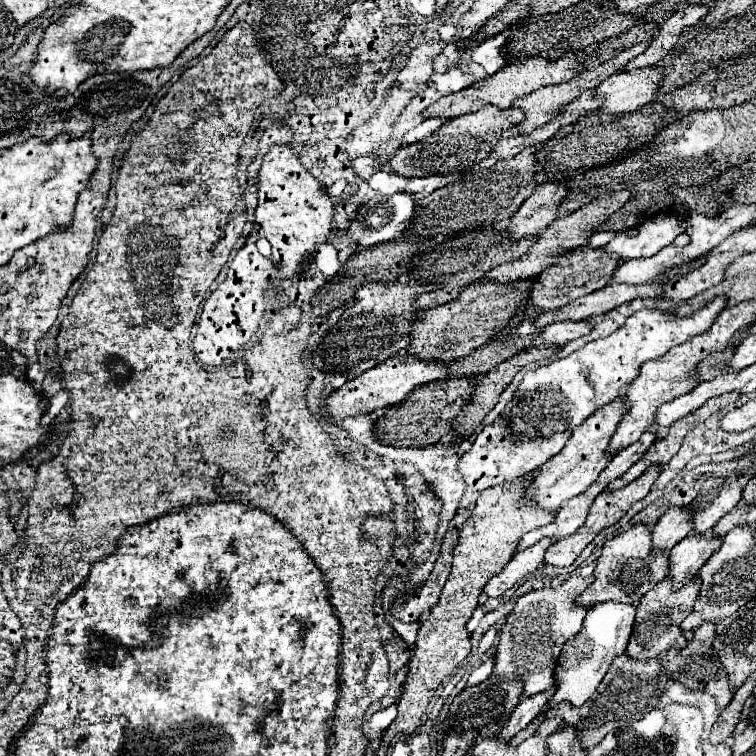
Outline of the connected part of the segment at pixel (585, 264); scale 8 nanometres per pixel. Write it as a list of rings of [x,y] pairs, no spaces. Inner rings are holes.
[[[580,247],[578,251],[568,251],[564,257],[558,257],[558,263],[546,267],[546,271],[542,271],[542,275],[538,275],[538,279],[532,281],[527,306],[538,307],[542,311],[560,309],[582,295],[602,289],[610,281],[616,267],[618,267],[618,259],[598,249]]]

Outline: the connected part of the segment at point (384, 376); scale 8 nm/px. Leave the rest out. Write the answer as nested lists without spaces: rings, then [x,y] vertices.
[[[392,357],[368,371],[364,371],[360,377],[346,381],[340,389],[336,389],[334,393],[330,393],[330,397],[326,397],[324,409],[330,417],[358,417],[358,415],[368,415],[374,409],[380,407],[388,407],[388,405],[396,405],[402,399],[406,399],[406,395],[414,389],[420,387],[428,381],[434,379],[444,379],[448,375],[446,365],[438,363],[438,361],[420,361],[414,357]]]

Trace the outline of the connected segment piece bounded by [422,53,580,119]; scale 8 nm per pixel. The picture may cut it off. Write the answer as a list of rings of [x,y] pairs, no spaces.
[[[568,53],[568,55],[560,57],[558,61],[548,61],[548,59],[542,59],[542,57],[530,57],[526,61],[510,63],[504,69],[500,69],[498,73],[494,73],[494,75],[482,79],[482,81],[476,81],[476,83],[472,83],[470,87],[466,87],[466,89],[462,89],[458,93],[442,97],[432,107],[428,107],[422,115],[424,117],[448,117],[450,119],[450,117],[466,115],[470,111],[478,111],[478,109],[482,109],[486,105],[494,105],[494,107],[506,109],[512,99],[528,95],[528,93],[532,93],[532,91],[536,91],[540,87],[546,87],[546,85],[564,83],[564,81],[572,79],[578,71],[580,69],[578,69],[578,57],[576,57],[576,53]]]

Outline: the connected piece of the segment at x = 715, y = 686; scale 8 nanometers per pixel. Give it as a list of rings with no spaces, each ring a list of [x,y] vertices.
[[[718,671],[718,673],[706,683],[704,693],[712,695],[712,697],[716,699],[716,707],[718,707],[718,709],[724,709],[724,707],[730,703],[732,695],[734,695],[734,691],[730,691],[730,687],[728,687],[728,679],[726,679],[726,673],[724,673],[724,671]]]

